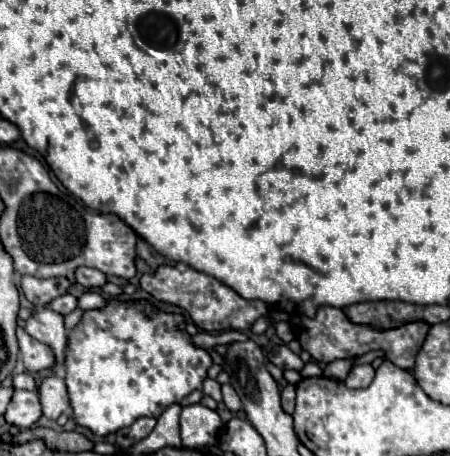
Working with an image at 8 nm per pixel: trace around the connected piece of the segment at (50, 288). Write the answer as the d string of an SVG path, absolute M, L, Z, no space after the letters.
M22 276L20 282L24 296L34 304L34 306L44 306L48 304L52 298L68 292L70 282L68 278L32 278L32 276Z

